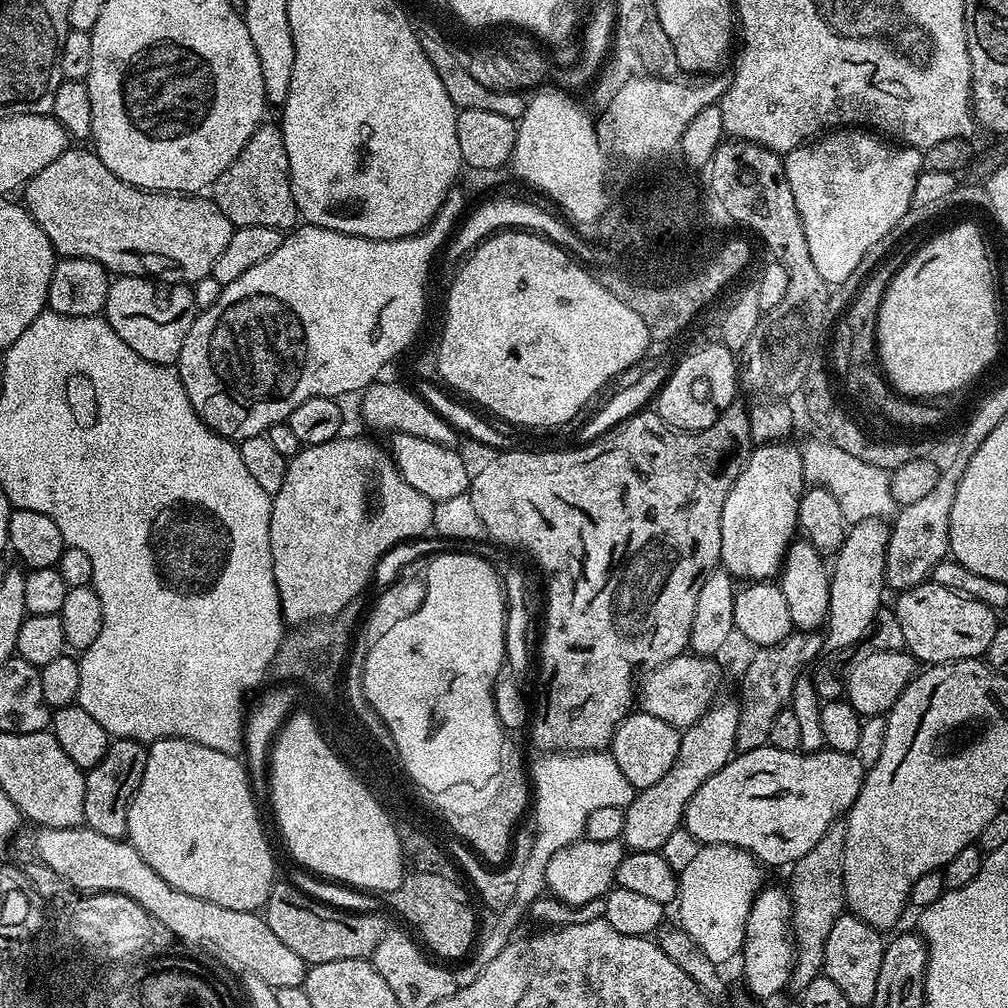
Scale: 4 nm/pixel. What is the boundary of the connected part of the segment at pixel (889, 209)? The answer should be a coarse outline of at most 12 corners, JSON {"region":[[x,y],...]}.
{"region":[[836,130],[783,157],[814,270],[846,282],[912,206],[921,149]]}

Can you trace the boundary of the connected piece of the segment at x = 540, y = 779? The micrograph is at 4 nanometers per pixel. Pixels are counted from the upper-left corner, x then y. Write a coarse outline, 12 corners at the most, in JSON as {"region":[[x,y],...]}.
{"region":[[608,750],[540,754],[534,843],[496,932],[453,971],[470,986],[545,891],[551,856],[634,795]]}

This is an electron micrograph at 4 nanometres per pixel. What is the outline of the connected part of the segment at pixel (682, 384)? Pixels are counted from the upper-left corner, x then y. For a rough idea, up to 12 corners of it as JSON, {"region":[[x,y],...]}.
{"region":[[719,342],[682,362],[655,397],[671,428],[701,432],[736,396]]}

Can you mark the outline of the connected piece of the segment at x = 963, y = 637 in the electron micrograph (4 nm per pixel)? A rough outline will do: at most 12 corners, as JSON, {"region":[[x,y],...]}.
{"region":[[925,582],[895,597],[925,665],[983,657],[997,613]]}

